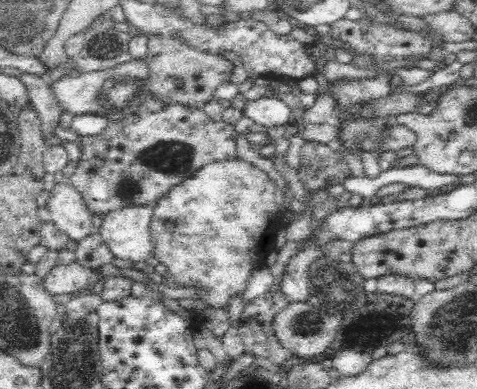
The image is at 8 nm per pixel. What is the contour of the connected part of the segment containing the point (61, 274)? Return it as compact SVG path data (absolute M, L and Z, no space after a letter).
M75 260L68 265L55 265L42 282L52 295L77 293L91 282L91 274L93 274L91 267L79 264Z

